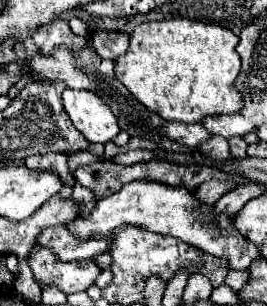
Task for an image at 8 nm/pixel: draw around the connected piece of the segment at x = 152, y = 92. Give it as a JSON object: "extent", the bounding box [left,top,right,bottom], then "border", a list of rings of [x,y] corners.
{"extent":[116,17,244,123],"border":[[[176,17],[170,21],[152,21],[134,27],[130,33],[130,49],[116,61],[116,75],[128,91],[146,107],[162,115],[166,121],[200,123],[208,115],[222,115],[240,111],[244,99],[238,93],[236,79],[240,75],[242,59],[236,53],[238,37],[216,23],[200,23],[194,19]]]}

